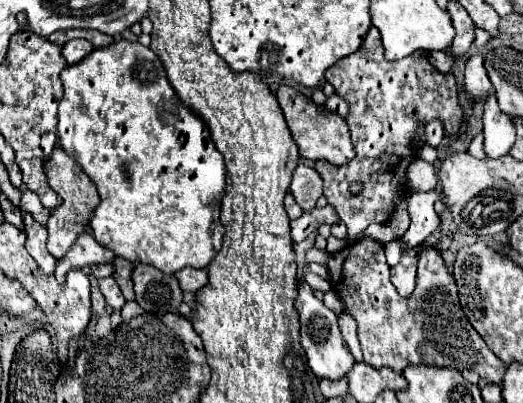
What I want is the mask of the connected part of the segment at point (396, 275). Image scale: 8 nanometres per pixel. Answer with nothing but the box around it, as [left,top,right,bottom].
[391,247,417,297]

